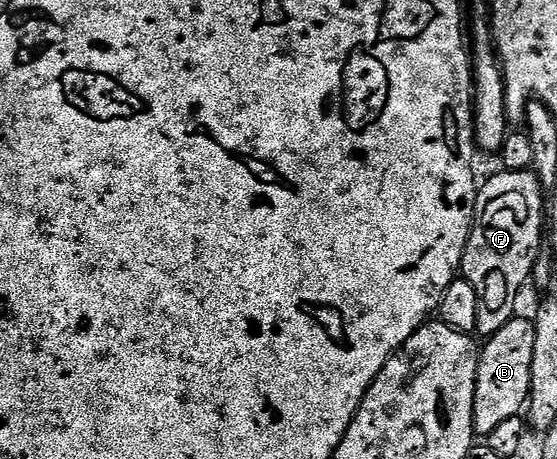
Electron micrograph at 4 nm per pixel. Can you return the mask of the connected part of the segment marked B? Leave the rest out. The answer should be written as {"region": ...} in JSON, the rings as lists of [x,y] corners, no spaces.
{"region":[[[515,317],[498,329],[493,335],[487,336],[485,345],[479,352],[480,364],[476,370],[476,392],[474,393],[474,413],[472,414],[472,426],[475,434],[486,437],[502,425],[502,421],[510,421],[510,417],[520,415],[525,410],[528,394],[530,393],[530,365],[534,361],[534,329],[535,322],[531,318],[521,319]]]}

